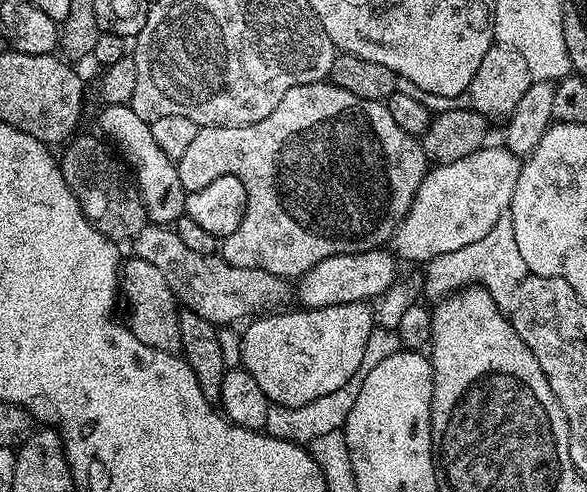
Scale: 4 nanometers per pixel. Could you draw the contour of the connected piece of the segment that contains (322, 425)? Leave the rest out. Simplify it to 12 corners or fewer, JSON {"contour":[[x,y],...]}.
{"contour":[[375,326],[348,385],[305,406],[268,408],[266,435],[309,444],[340,431],[366,375],[399,352]]}

